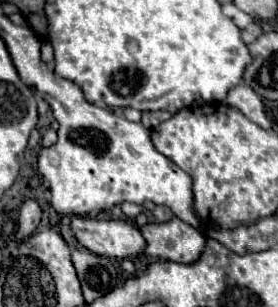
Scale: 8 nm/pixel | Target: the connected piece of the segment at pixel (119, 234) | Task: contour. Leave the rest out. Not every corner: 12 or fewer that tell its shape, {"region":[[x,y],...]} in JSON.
{"region":[[71,221],[77,243],[103,257],[137,257],[139,221]]}

